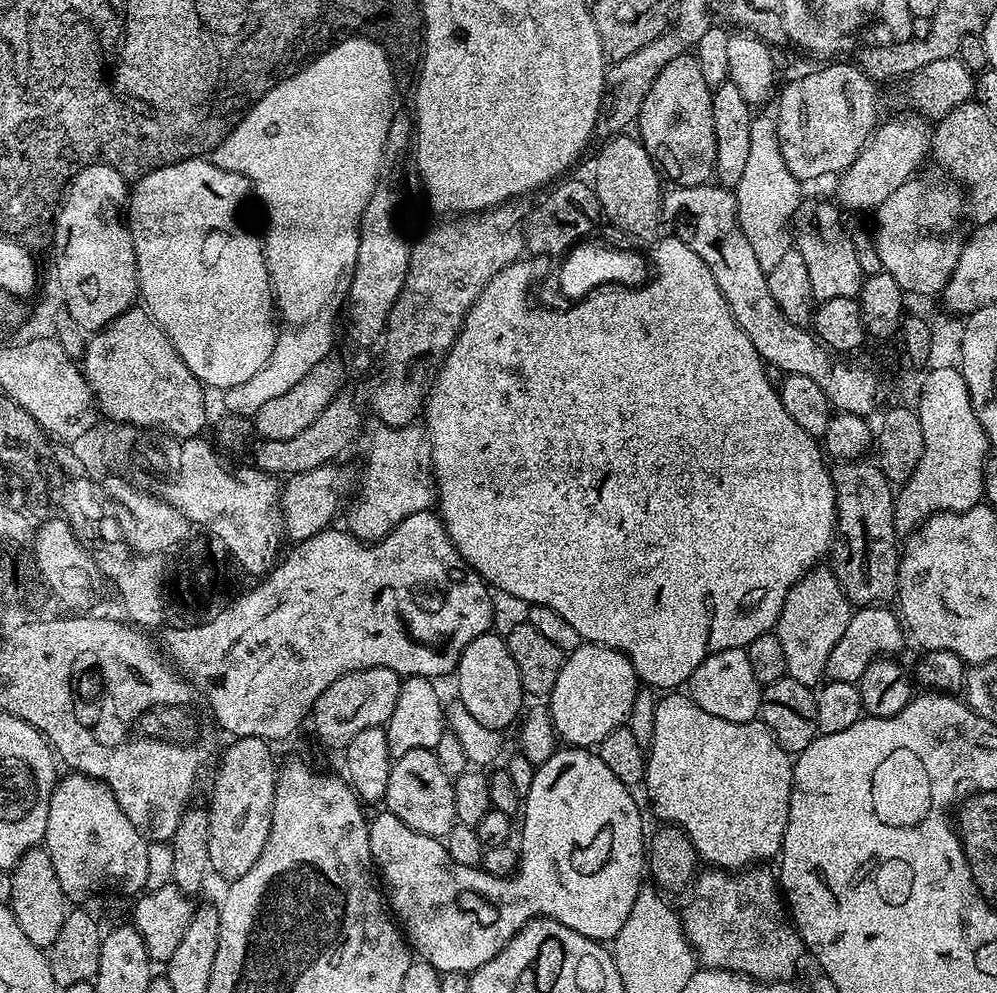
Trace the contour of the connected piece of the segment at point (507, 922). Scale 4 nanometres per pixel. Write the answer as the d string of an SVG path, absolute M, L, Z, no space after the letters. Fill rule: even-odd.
M571 746L561 747L556 750L548 761L538 765L534 774L534 782L530 782L530 790L522 800L522 817L524 825L519 825L518 840L518 863L515 872L511 876L491 876L483 868L468 867L460 865L452 860L448 849L437 837L418 834L406 826L406 822L401 820L387 810L381 810L376 817L371 817L368 825L370 834L370 854L375 871L382 881L383 891L386 893L386 904L390 909L391 915L398 921L399 927L406 930L407 939L414 949L415 955L434 966L440 972L466 972L473 973L477 968L482 967L490 958L497 956L503 948L514 938L514 934L524 924L533 918L544 917L549 920L562 922L562 926L570 926L570 930L578 930L591 940L601 942L611 942L615 940L618 930L622 930L622 922L630 914L630 906L634 906L634 898L638 898L638 890L642 886L640 880L646 876L646 832L644 836L644 820L640 817L640 808L636 805L636 800L631 796L629 785L618 782L614 778L614 773L606 767L606 762L595 752L586 748L574 748Z

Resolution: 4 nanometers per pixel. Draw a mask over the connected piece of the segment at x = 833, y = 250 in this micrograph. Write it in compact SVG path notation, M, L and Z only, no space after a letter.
M828 200L801 203L790 225L794 251L802 254L806 262L806 270L810 274L810 290L816 302L830 298L859 297L860 288L864 285L865 276L862 274L862 266L858 266L858 254L854 254L854 242L849 229L844 229L841 209L833 204Z

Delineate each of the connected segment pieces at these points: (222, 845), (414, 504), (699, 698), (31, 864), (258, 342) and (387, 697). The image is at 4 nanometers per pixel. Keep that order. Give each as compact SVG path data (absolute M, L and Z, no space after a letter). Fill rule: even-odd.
M242 736L231 741L216 772L216 781L212 784L212 804L207 805L210 818L210 862L215 875L225 876L231 882L246 874L258 862L262 854L262 846L266 846L266 838L270 832L272 803L276 793L277 761L272 761L273 745L257 736Z
M379 422L373 425L362 436L364 469L360 472L356 501L348 508L346 525L348 532L365 542L389 536L410 514L429 511L434 504L434 488L429 477L424 477L425 461L420 461L420 451L426 448L425 429L416 422L404 428L391 428Z
M731 648L710 654L692 672L686 685L687 695L706 714L714 714L714 718L726 718L726 722L750 722L760 714L760 694L762 685L754 678L754 670L750 666L747 651L742 648Z
M40 846L31 848L29 852L22 854L10 875L14 882L10 903L14 918L18 918L18 926L22 926L26 938L30 938L34 946L45 950L51 948L54 938L58 938L62 930L62 922L69 914L70 904L54 874L54 862L50 862L50 854Z
M211 159L183 160L156 168L131 185L126 205L126 223L136 251L136 279L143 307L178 350L182 362L205 389L223 390L242 386L262 366L276 345L274 293L261 237L240 225L240 207L250 196L250 185L242 174L222 170Z
M367 668L338 678L312 707L310 724L316 727L317 738L328 748L342 750L358 730L387 725L394 702L398 702L401 679L397 672L385 668Z

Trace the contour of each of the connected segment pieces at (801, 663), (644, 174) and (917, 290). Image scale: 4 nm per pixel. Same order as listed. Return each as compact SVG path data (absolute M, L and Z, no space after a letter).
M823 567L809 571L789 590L774 629L785 651L788 676L811 688L825 677L830 652L841 640L854 611L836 576Z
M632 134L614 136L605 139L601 144L604 145L596 156L594 187L603 219L609 220L614 227L621 228L628 236L651 241L661 231L659 228L662 228L662 176L657 169L656 161Z
M913 178L898 186L898 190L894 190L894 194L886 198L886 202L875 208L874 239L878 258L882 258L884 271L890 274L890 278L894 278L894 282L898 282L898 286L904 289L905 293L912 295L913 292L916 296L939 297L950 282L960 261L962 247L960 219L966 216L966 196L955 183L943 184L940 180L920 179Z

